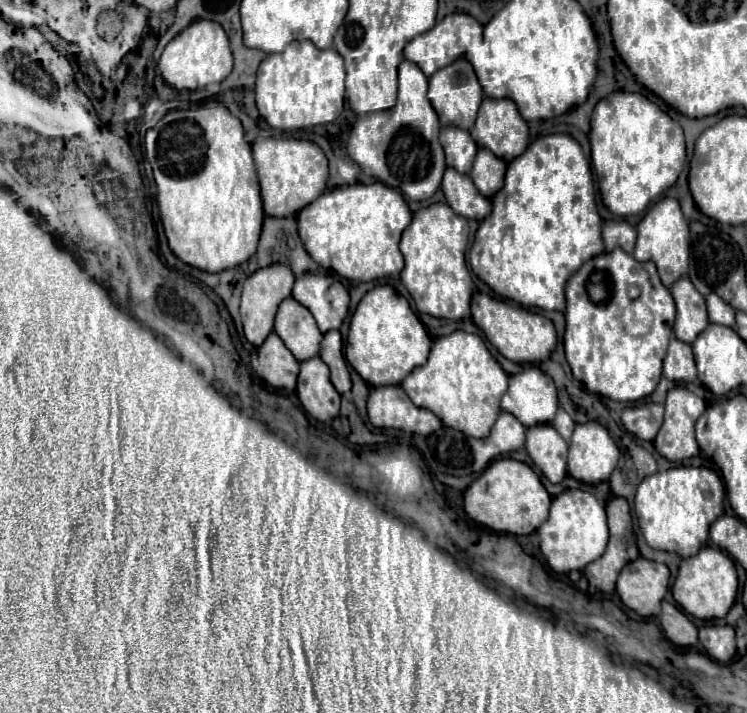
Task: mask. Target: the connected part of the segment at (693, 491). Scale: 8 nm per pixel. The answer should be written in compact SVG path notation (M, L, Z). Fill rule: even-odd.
M671 467L641 481L635 495L635 515L649 547L693 557L709 537L709 525L723 515L725 487L707 467Z

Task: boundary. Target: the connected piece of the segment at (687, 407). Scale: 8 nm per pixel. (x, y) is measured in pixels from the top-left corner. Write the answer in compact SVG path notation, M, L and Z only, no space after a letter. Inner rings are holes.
M677 385L667 393L665 421L655 437L655 449L667 461L683 461L699 453L695 423L705 407L705 401L683 385Z

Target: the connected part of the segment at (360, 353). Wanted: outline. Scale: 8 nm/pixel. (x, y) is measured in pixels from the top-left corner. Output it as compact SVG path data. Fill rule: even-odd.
M379 285L361 299L351 317L345 357L371 387L399 385L407 373L427 361L429 347L431 339L411 311L407 299L401 297L393 287Z

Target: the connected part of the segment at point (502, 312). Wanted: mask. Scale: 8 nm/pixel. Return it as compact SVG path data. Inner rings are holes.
M483 293L473 295L470 310L475 325L485 333L489 343L503 357L507 357L513 363L547 361L551 357L555 345L557 345L557 333L555 333L553 323L539 313L531 313L523 307L515 307L515 305L505 303L505 301L497 301L497 299L493 299L489 295L483 295Z

